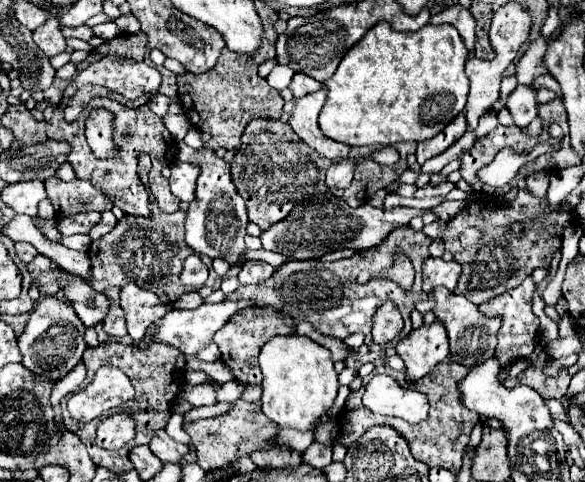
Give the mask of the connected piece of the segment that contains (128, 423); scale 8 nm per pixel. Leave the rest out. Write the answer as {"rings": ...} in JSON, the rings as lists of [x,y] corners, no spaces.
{"rings":[[[127,411],[103,419],[97,427],[97,443],[105,449],[119,449],[135,437],[135,421]]]}

